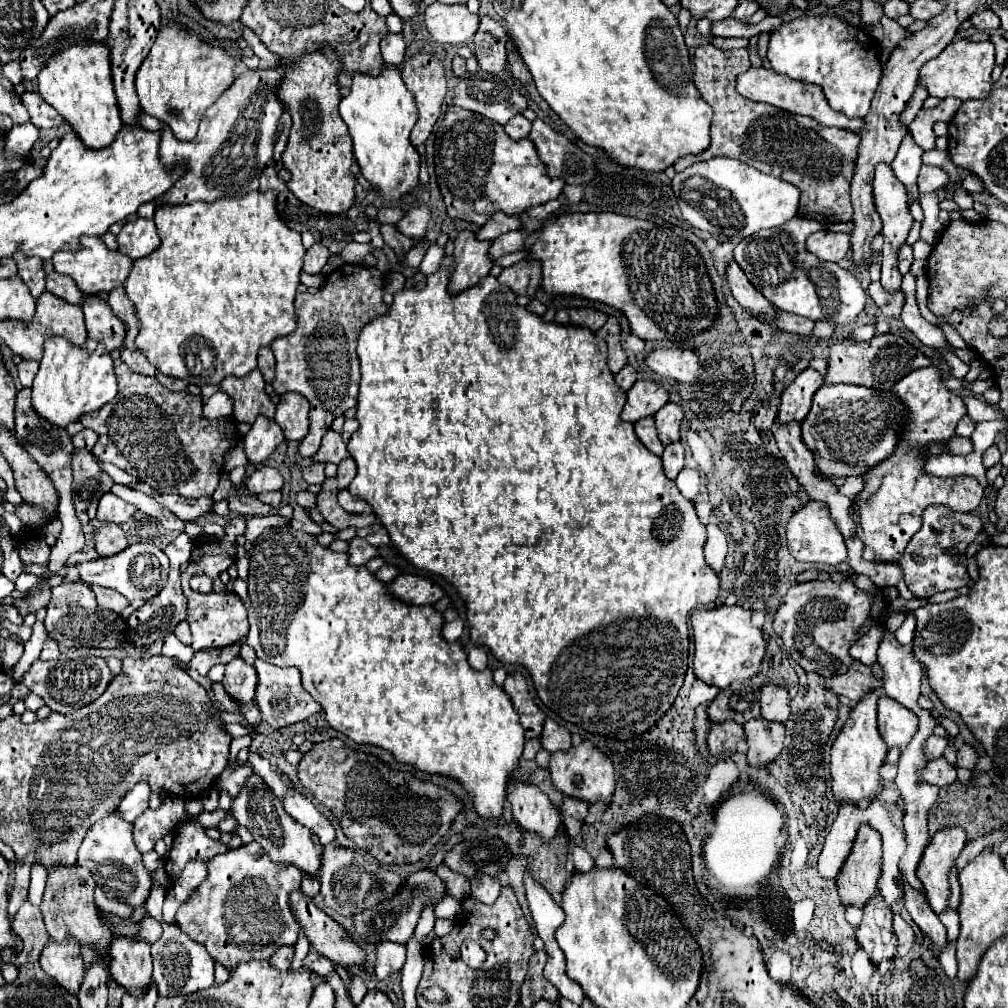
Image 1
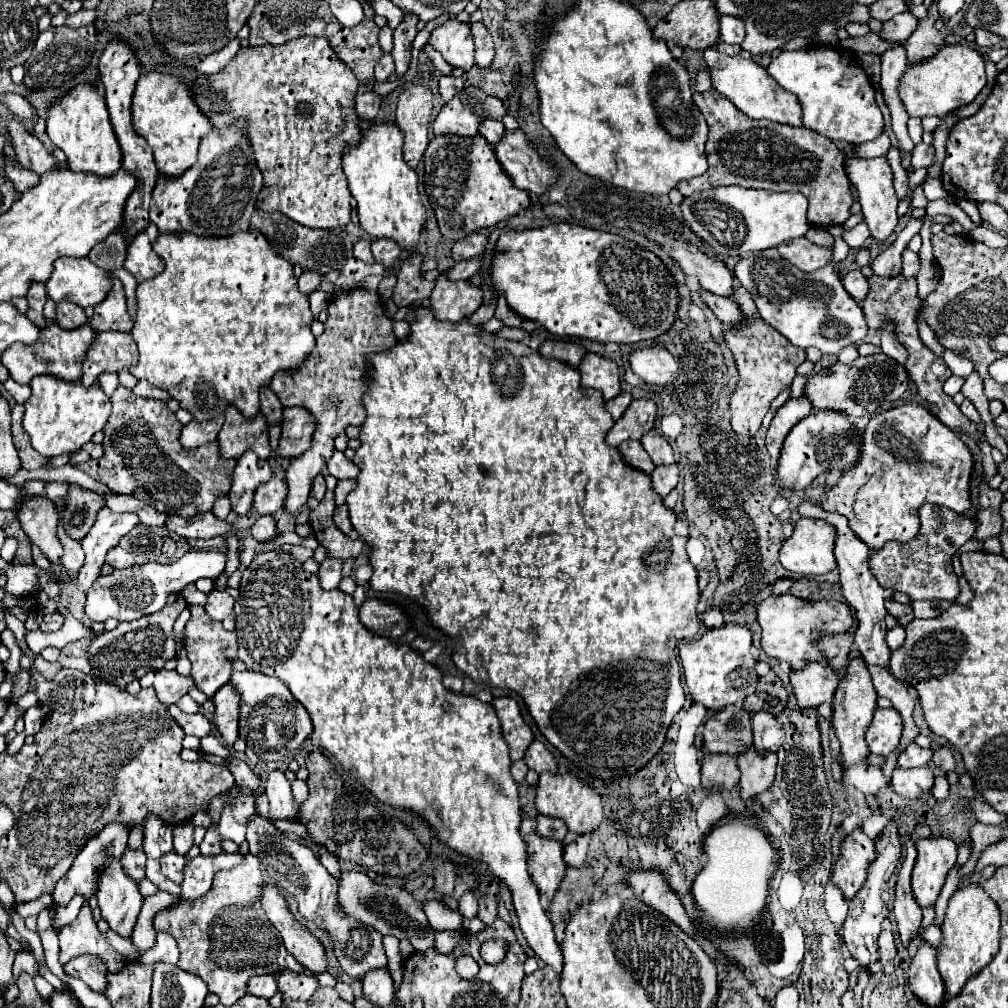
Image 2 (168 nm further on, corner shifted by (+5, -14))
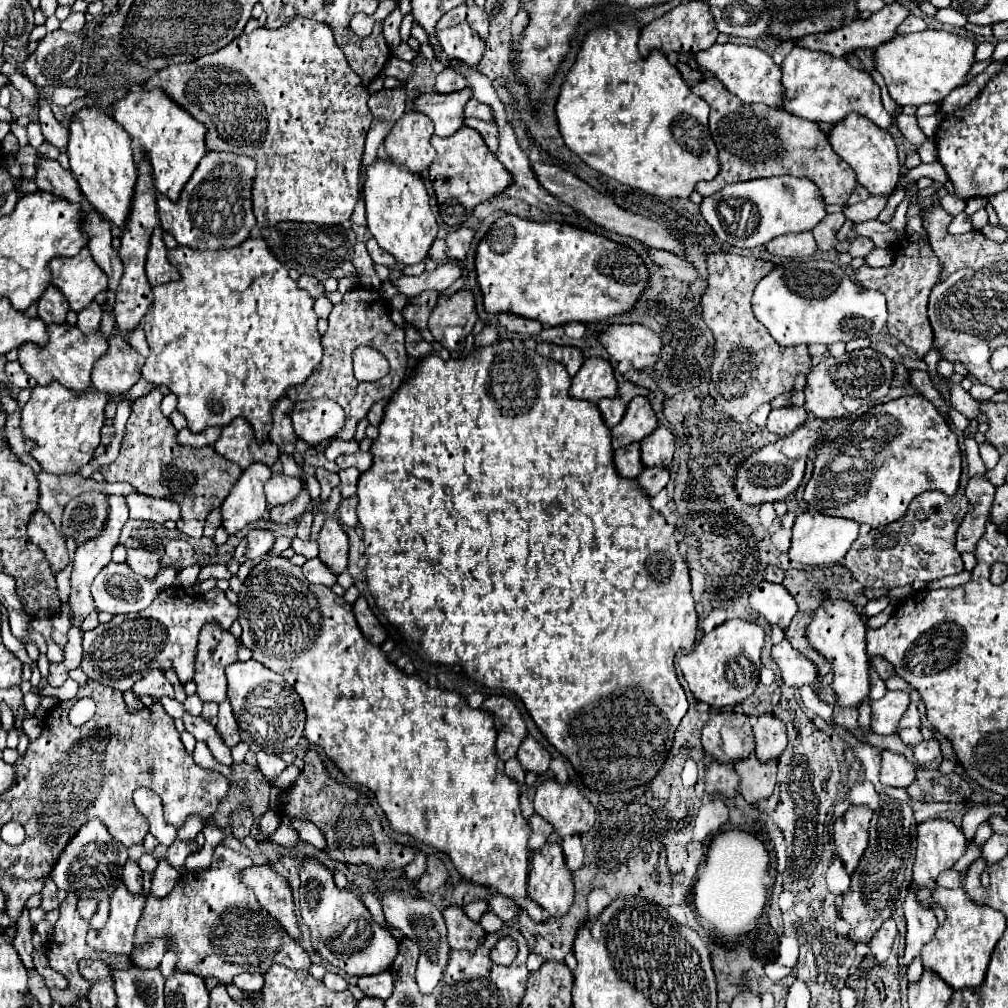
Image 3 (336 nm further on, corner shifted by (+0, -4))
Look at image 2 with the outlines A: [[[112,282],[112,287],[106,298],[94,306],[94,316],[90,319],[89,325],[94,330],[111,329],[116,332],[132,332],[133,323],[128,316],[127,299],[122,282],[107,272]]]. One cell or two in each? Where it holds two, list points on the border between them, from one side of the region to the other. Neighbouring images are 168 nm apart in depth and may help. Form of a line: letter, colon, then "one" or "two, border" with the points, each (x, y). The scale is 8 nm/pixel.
A: one

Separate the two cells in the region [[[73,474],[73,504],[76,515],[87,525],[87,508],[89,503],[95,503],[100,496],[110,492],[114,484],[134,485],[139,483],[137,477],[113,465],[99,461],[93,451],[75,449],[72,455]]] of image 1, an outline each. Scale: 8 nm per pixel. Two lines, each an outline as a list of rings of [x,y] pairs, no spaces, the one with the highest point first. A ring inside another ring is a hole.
[[[75,449],[72,455],[73,474],[73,504],[76,515],[87,525],[87,508],[89,503],[95,503],[100,496],[110,492],[114,482],[97,463],[93,451]]]
[[[97,461],[101,469],[112,477],[111,479],[113,479],[114,484],[129,486],[139,483],[139,479],[137,479],[137,477],[127,473],[127,471],[119,469],[117,465],[113,465],[113,463],[106,463],[105,461]]]

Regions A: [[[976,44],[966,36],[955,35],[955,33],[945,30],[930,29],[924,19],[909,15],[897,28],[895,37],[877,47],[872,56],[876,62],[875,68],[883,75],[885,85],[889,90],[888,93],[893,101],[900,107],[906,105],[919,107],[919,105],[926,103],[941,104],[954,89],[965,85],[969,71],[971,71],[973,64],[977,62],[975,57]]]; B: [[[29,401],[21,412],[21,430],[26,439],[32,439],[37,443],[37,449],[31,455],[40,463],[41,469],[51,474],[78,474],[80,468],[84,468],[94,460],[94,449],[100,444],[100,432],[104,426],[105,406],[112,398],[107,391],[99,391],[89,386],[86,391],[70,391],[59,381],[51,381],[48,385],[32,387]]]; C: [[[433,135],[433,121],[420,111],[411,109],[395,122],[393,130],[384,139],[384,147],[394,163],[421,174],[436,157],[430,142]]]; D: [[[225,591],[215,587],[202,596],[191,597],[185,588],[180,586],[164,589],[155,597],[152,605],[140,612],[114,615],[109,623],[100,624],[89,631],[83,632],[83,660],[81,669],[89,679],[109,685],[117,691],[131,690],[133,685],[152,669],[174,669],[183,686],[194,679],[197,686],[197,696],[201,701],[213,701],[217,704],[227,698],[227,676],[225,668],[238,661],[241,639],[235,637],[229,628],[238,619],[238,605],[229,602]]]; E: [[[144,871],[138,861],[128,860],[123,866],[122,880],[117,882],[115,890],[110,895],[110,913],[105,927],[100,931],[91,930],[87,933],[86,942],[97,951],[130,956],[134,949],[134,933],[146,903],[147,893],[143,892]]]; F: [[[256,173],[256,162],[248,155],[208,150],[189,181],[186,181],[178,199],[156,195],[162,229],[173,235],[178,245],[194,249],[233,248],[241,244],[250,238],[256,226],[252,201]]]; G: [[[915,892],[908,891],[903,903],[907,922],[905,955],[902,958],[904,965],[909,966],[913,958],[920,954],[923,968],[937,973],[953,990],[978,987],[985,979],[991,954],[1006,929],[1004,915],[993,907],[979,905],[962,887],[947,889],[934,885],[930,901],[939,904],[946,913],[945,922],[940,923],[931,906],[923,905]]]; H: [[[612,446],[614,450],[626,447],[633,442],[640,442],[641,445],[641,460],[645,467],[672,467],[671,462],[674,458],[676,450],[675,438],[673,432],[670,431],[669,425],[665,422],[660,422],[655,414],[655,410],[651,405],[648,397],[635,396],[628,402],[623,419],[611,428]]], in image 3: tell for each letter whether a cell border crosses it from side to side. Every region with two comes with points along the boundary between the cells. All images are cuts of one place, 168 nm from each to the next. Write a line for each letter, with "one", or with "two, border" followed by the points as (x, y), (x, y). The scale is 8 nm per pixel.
A: two, border (927, 28), (904, 35), (895, 34)
B: one
C: one
D: two, border (228, 629), (223, 628), (214, 621), (207, 622), (200, 629), (195, 647), (192, 678)
E: two, border (121, 881), (132, 892), (142, 892)
F: one
G: two, border (939, 922), (935, 932), (921, 948), (920, 953)
H: two, border (659, 421), (654, 429), (639, 441)

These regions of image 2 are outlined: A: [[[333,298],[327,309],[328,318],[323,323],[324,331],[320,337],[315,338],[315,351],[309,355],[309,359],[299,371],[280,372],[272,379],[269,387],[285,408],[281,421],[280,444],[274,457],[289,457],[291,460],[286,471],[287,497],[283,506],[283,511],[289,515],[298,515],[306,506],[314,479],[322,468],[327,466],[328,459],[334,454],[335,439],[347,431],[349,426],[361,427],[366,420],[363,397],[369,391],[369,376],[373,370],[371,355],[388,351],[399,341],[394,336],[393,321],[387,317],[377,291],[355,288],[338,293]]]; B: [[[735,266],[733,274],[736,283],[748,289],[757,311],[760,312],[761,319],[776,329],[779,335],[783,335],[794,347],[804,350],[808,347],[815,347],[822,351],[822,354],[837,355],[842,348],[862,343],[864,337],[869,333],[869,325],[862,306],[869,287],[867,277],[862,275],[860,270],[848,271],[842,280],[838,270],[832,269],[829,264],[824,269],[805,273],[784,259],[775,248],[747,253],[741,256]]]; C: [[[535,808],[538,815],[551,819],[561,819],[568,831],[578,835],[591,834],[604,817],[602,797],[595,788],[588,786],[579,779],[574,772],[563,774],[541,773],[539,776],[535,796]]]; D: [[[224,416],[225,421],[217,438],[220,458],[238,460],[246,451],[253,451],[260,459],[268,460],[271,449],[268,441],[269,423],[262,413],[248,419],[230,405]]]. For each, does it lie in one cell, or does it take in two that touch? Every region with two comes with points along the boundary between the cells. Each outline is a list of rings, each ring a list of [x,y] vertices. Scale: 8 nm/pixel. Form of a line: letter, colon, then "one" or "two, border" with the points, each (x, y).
A: two, border (285, 408), (292, 405), (303, 406), (316, 421), (310, 446), (291, 460)
B: two, border (841, 280), (843, 288), (861, 305)
C: one
D: one

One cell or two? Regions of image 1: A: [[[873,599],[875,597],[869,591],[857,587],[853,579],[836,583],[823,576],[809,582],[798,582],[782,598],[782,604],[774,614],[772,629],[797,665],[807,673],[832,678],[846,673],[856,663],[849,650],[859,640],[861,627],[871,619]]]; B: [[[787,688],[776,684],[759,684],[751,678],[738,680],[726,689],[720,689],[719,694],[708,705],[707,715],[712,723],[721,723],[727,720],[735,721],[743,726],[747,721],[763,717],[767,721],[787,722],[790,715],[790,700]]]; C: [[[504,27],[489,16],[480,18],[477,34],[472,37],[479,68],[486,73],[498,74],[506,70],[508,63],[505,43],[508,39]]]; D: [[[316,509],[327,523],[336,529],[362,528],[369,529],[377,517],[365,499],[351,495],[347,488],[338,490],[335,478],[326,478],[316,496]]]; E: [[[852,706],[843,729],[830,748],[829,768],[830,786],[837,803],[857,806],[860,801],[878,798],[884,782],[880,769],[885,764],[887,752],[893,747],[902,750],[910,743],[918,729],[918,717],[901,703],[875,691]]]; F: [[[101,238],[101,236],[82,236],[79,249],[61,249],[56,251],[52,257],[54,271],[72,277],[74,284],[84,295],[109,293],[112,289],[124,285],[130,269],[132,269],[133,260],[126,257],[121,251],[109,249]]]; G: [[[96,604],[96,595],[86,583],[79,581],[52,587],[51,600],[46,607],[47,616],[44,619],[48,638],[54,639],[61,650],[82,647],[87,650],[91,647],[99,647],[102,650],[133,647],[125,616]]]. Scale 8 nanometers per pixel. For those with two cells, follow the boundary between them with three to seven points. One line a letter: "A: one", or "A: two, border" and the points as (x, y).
A: one
B: two, border (762, 684), (759, 700), (761, 716)
C: one
D: two, border (338, 490), (337, 501), (345, 509), (355, 513), (371, 513)
E: two, border (879, 694), (876, 711), (877, 729), (880, 737), (889, 747)
F: one
G: one

